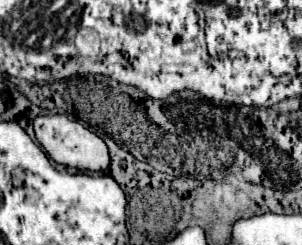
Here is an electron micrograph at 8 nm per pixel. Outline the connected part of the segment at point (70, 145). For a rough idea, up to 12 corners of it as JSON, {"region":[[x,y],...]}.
{"region":[[62,114],[34,118],[42,148],[58,164],[104,172],[102,138]]}

